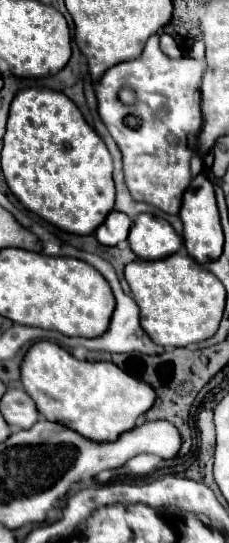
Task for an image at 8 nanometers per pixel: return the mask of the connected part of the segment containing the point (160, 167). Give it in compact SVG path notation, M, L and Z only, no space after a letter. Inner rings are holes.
M153 34L145 50L139 58L119 62L113 68L109 68L97 82L95 82L95 96L97 96L97 112L105 126L109 128L113 140L117 142L121 154L123 154L123 174L125 184L131 192L131 196L139 202L153 204L155 208L167 212L167 214L179 214L183 192L187 190L191 182L191 170L189 160L193 152L197 150L197 134L201 130L201 76L207 70L207 64L203 60L193 58L179 58L173 60L165 56L159 50L159 34ZM129 88L135 92L135 104L123 104L119 100L119 90Z

